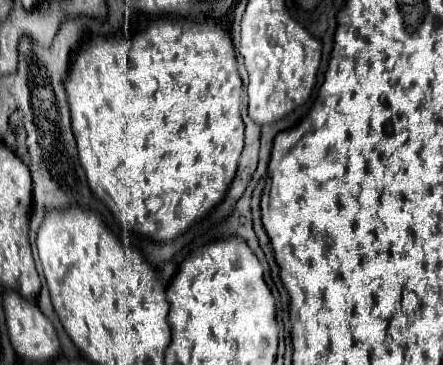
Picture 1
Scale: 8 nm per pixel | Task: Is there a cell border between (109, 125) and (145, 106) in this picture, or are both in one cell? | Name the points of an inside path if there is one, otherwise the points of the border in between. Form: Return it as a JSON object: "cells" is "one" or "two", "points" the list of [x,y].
{"cells":"one","points":[[118,111]]}

